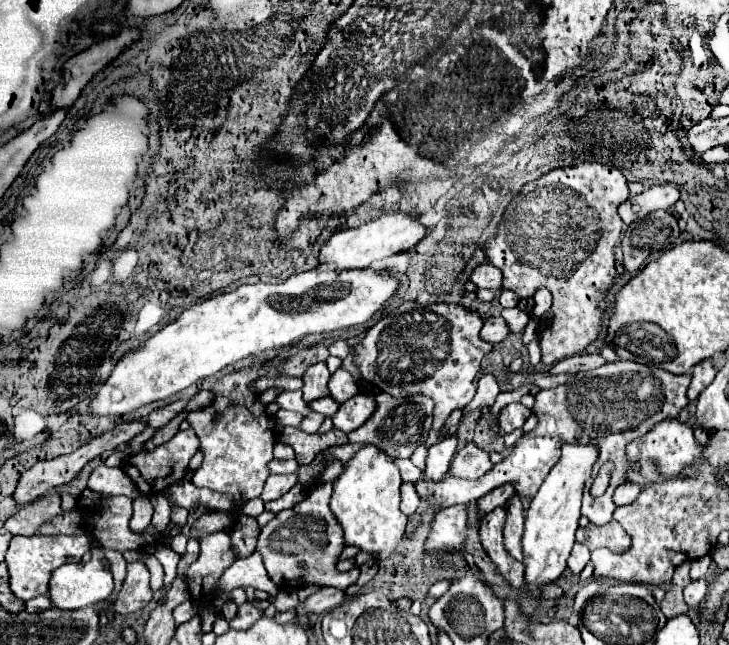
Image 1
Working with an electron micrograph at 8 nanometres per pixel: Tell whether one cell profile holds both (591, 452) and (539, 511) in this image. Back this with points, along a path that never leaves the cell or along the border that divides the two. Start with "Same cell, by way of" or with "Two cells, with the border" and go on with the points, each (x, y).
Same cell, by way of (554, 486)

